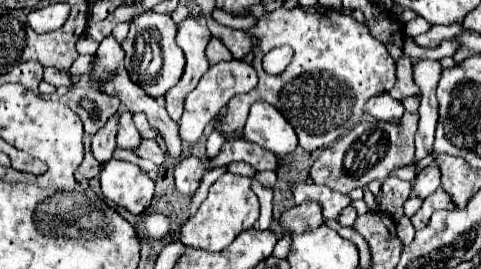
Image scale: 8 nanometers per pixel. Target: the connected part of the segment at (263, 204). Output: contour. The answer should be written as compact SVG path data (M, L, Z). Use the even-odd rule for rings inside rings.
M252 180L252 190L254 190L254 194L260 200L260 218L258 218L258 224L270 226L270 218L272 218L272 190L264 188L256 180Z

